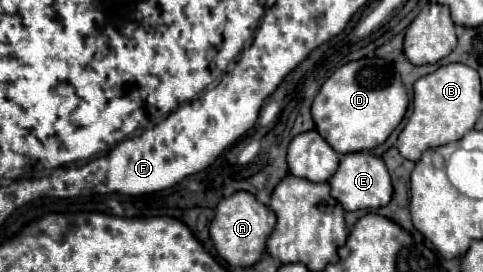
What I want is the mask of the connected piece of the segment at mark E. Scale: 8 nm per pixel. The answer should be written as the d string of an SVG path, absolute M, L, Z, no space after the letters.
M367 151L345 155L341 159L341 163L339 163L339 169L329 179L329 185L331 185L333 199L337 199L343 205L345 211L385 207L391 201L391 195L393 195L391 177L389 177L389 171L387 171L383 159L375 157L375 155L367 153Z

